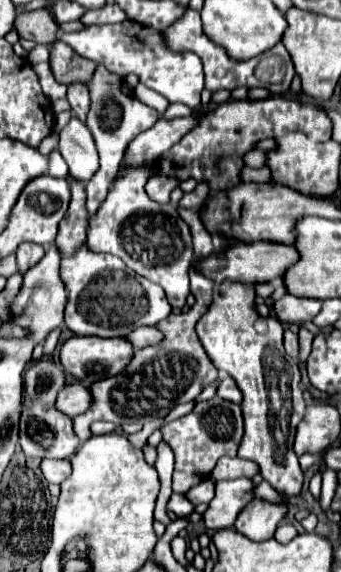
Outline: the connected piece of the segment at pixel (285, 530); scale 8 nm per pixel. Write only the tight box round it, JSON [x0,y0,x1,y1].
[275,525,297,543]

